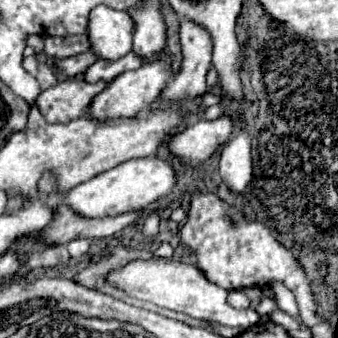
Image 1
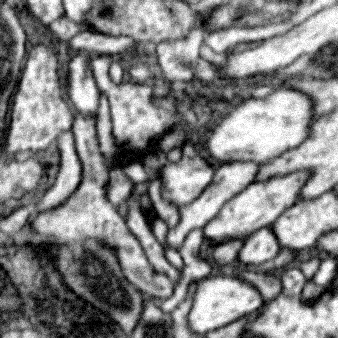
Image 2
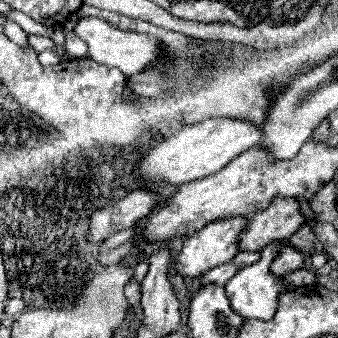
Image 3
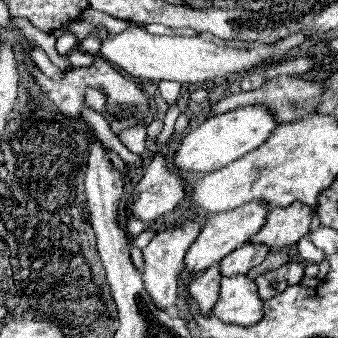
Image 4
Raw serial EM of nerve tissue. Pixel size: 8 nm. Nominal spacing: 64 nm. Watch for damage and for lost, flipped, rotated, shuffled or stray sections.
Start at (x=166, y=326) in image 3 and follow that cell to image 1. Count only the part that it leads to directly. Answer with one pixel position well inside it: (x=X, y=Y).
(x=188, y=83)

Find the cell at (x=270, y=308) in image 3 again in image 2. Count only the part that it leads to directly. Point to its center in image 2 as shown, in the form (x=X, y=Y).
(x=220, y=300)

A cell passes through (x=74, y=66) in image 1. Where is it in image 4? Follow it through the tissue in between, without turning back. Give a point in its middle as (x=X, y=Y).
(x=275, y=259)

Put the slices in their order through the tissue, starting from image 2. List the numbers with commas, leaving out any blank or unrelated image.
2, 4, 1, 3

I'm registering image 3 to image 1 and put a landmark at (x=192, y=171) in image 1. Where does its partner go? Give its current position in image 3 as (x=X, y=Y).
(x=150, y=168)

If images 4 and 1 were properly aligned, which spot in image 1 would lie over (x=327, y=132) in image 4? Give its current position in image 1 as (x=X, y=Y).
(x=8, y=187)

